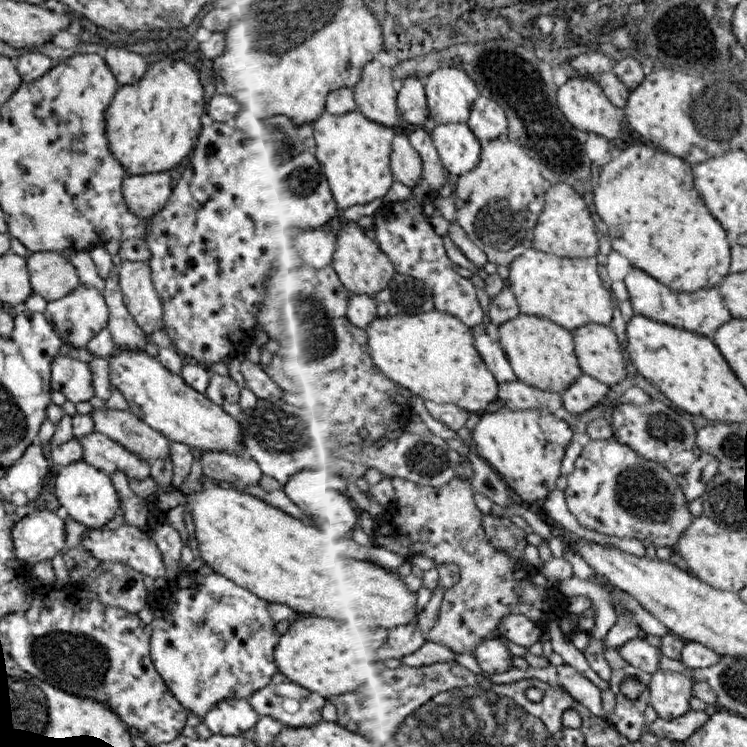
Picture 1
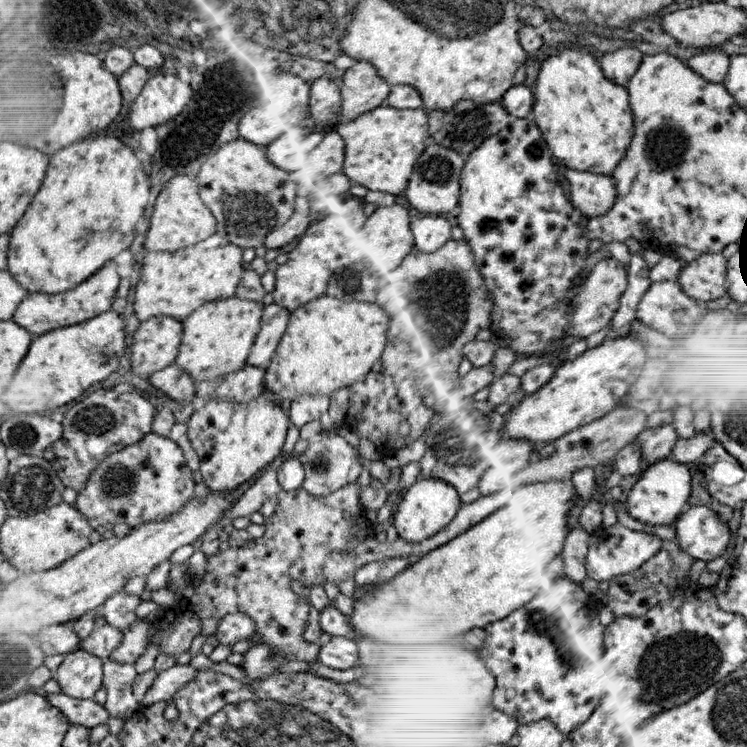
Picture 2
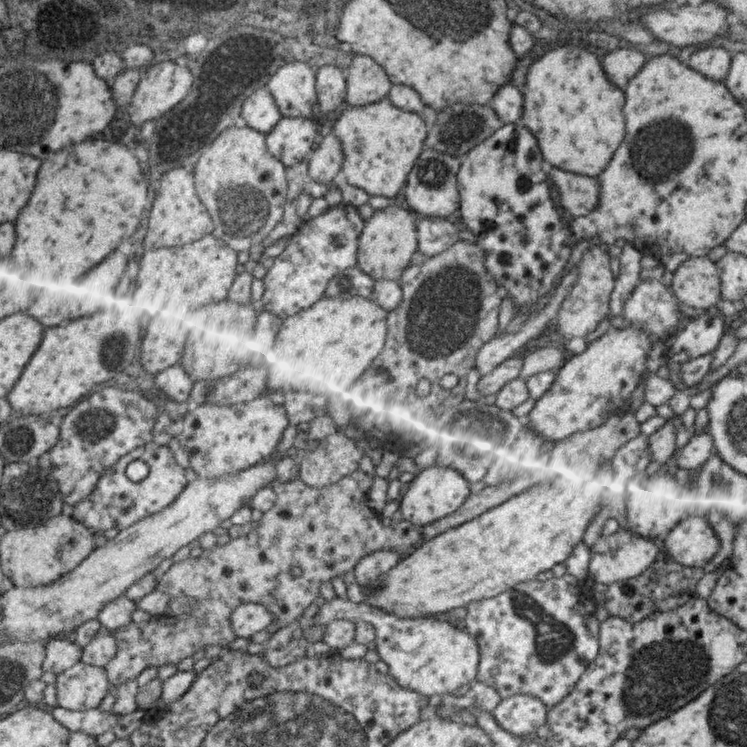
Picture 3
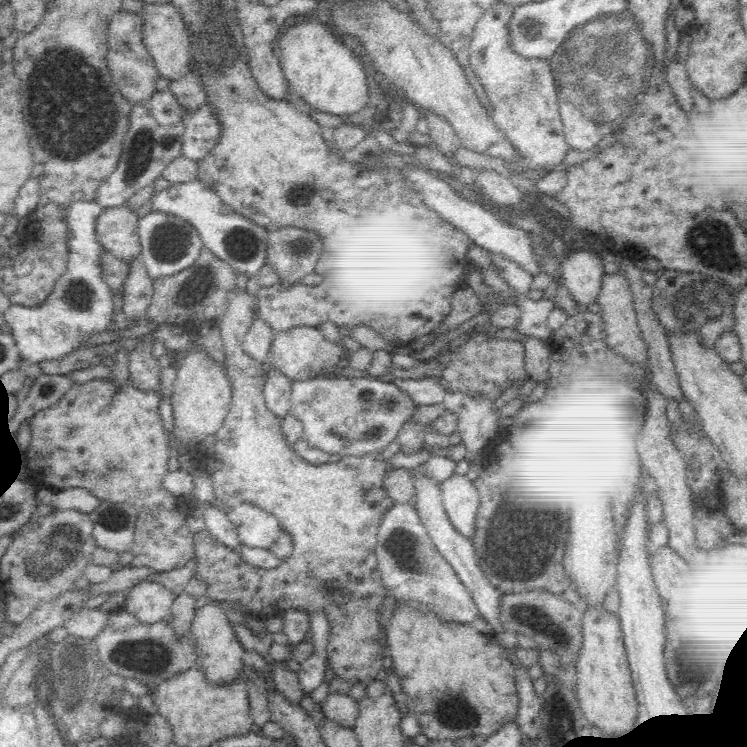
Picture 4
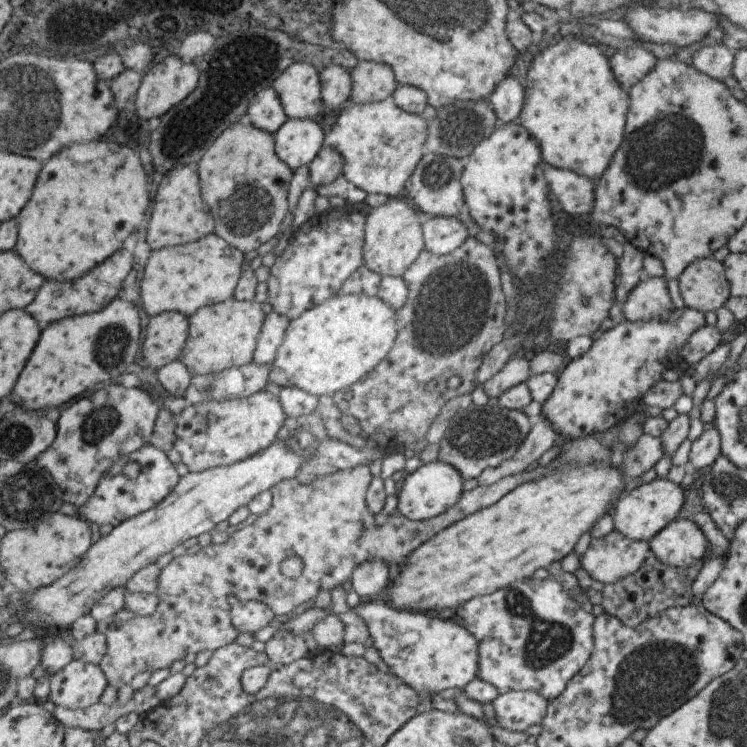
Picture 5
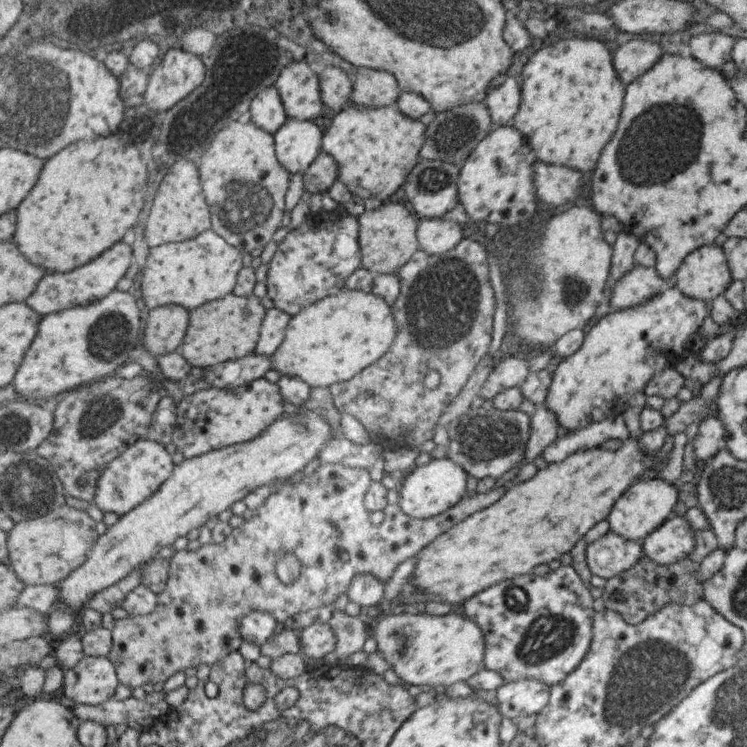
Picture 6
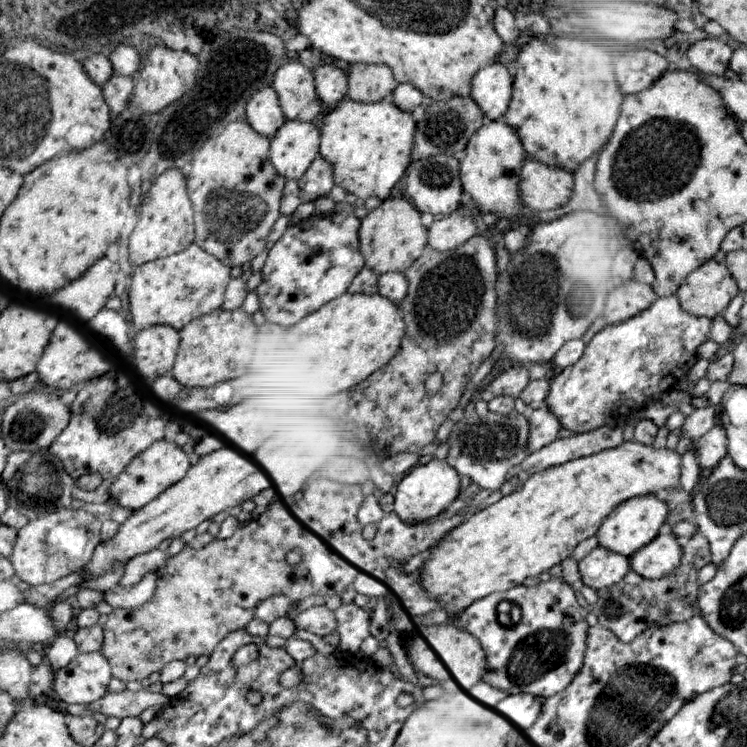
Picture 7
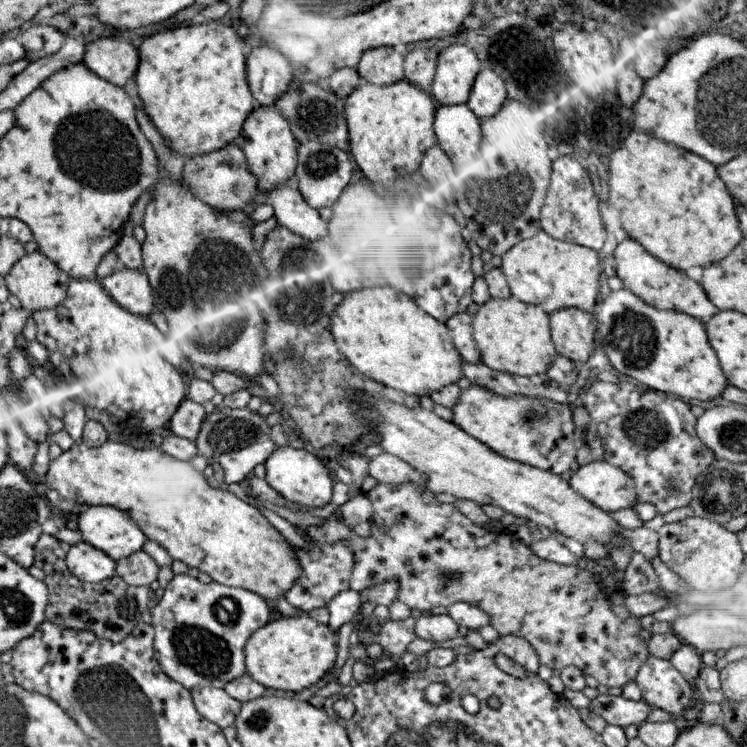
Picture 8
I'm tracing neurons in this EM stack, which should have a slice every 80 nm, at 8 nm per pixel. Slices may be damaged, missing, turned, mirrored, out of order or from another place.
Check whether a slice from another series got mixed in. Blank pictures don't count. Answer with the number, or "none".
4

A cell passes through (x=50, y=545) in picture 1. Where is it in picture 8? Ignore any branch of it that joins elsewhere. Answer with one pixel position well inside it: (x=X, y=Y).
(x=88, y=565)

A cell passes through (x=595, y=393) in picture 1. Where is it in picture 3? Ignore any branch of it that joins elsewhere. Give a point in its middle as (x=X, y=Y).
(x=177, y=383)

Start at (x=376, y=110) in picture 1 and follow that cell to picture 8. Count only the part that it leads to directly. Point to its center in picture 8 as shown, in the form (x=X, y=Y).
(x=382, y=66)

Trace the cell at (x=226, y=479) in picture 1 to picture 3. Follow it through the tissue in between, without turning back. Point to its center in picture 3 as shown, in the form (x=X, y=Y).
(x=529, y=446)

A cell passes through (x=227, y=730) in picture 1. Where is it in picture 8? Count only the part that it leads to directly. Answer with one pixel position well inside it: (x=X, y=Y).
(x=215, y=706)

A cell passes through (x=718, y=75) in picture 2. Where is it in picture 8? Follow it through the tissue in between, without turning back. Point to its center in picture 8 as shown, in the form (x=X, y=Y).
(x=41, y=41)

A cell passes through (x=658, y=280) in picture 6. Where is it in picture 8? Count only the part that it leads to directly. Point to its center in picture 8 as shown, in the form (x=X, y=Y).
(x=129, y=288)

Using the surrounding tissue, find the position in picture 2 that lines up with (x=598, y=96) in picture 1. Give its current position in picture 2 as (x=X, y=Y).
(x=148, y=91)

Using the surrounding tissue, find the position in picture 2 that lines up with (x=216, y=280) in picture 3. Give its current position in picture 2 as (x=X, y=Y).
(x=224, y=273)

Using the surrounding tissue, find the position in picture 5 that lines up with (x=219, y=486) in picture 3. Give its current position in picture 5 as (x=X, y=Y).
(x=214, y=485)

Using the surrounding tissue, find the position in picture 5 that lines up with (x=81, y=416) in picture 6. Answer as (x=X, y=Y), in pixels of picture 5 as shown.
(x=84, y=425)

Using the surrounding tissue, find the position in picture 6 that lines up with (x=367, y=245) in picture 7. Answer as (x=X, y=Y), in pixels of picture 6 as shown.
(x=367, y=242)

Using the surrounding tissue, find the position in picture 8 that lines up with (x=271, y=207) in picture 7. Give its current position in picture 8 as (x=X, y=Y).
(x=466, y=197)

